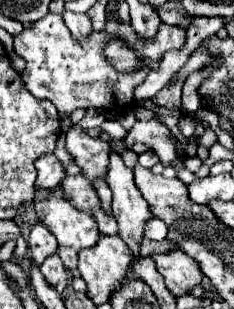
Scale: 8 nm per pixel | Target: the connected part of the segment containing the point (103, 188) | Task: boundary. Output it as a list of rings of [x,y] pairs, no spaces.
[[[95,179],[95,191],[101,199],[101,205],[105,205],[105,211],[111,213],[111,189],[103,179]]]

